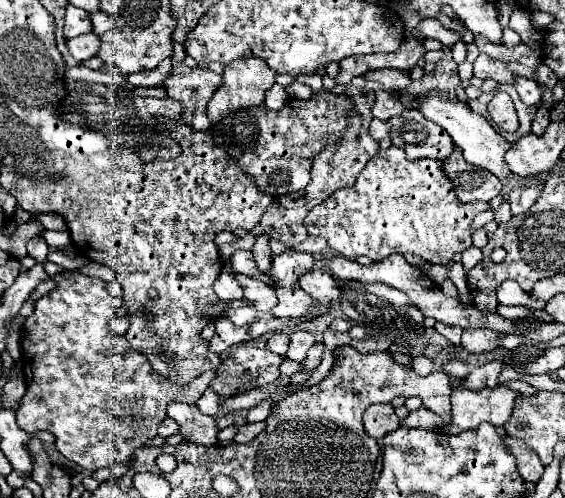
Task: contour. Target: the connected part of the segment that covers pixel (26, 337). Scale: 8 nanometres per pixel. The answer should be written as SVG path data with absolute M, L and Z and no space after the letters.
M72 272L70 278L56 274L58 288L36 300L34 312L22 326L22 372L26 378L26 394L18 402L16 420L26 432L50 432L56 438L56 448L62 456L78 466L96 472L106 466L114 466L128 460L146 440L157 436L162 418L166 418L166 406L180 400L180 386L162 378L150 364L150 360L132 350L124 336L116 336L108 322L120 316L123 299L113 297L104 290L100 278L88 278Z

